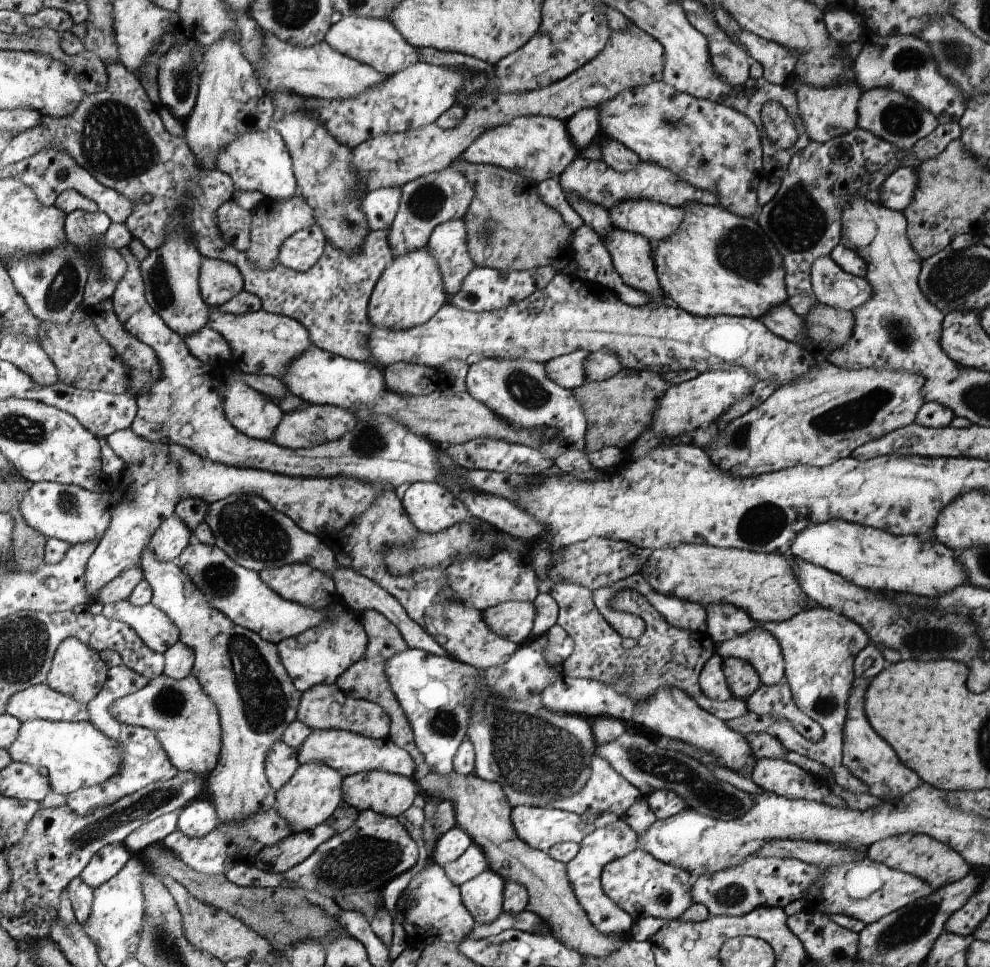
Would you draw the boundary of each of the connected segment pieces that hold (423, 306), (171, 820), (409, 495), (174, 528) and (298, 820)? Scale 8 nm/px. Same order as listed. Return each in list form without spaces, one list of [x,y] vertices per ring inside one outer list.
[[[426,246],[388,264],[368,298],[367,315],[372,326],[407,330],[424,325],[445,303],[446,292],[436,266]]]
[[[173,811],[152,821],[144,822],[132,830],[121,842],[121,844],[132,854],[140,854],[146,851],[148,845],[160,843],[162,840],[176,829],[178,812]]]
[[[414,482],[400,501],[417,532],[435,534],[469,516],[464,503],[437,482]]]
[[[173,513],[161,521],[159,528],[152,534],[147,548],[156,555],[158,561],[171,561],[179,557],[192,540],[192,532]]]
[[[321,763],[299,765],[286,784],[275,791],[273,808],[286,820],[293,830],[291,833],[311,830],[327,822],[339,804],[343,803],[343,795],[340,791],[342,782],[343,778],[336,770]]]

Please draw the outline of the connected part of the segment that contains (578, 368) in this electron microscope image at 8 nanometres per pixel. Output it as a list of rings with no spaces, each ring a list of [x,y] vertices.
[[[576,350],[552,358],[544,363],[545,374],[560,387],[571,391],[585,383],[582,362],[585,360],[586,354],[585,351]]]

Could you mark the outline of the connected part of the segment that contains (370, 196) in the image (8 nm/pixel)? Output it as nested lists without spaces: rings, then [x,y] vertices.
[[[387,187],[369,191],[360,200],[360,211],[364,214],[369,232],[387,231],[391,226],[400,199],[400,187]]]

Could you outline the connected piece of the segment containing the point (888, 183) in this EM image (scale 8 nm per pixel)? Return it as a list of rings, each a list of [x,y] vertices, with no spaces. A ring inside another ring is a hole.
[[[913,167],[895,169],[878,188],[880,204],[894,211],[902,211],[910,201],[916,185],[916,172]]]

